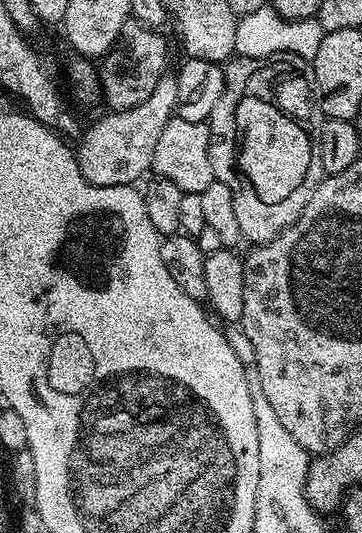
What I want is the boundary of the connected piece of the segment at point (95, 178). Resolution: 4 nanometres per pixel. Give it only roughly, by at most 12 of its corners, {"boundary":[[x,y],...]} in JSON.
{"boundary":[[165,73],[134,109],[104,115],[79,136],[90,185],[132,185],[152,171],[176,114]]}

